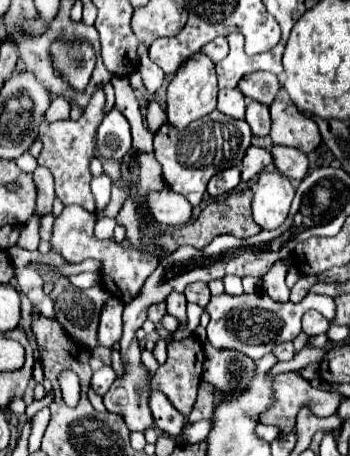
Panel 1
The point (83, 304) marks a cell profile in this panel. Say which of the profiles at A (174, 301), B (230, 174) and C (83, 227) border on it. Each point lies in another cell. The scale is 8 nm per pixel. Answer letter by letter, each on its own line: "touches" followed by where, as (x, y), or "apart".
A: apart
B: apart
C: touches (105, 290)

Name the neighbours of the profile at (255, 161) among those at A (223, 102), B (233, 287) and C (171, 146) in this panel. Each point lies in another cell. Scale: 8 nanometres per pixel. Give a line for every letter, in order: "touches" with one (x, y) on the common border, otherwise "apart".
A: apart
B: apart
C: touches (243, 154)

